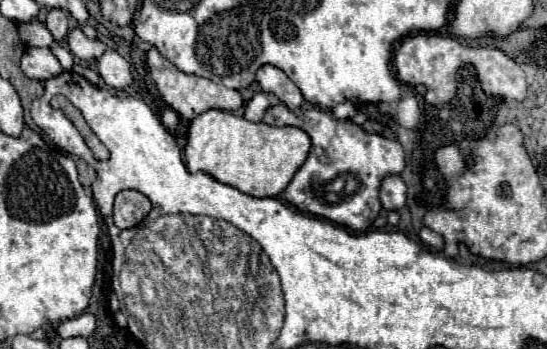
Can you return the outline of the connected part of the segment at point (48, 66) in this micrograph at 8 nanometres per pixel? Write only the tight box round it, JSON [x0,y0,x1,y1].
[21,49,63,81]

